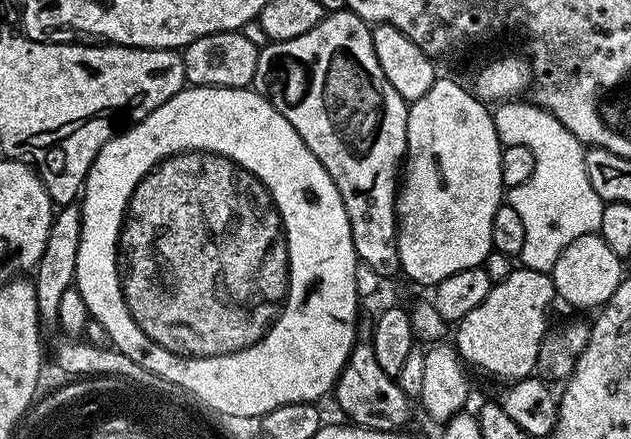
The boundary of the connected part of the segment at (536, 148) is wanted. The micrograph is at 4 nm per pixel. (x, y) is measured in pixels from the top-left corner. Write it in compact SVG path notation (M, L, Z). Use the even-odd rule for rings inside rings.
M509 99L497 104L491 114L501 146L521 145L528 147L534 155L533 174L521 186L509 188L506 201L514 207L514 211L518 211L522 224L526 226L526 243L522 243L519 264L526 269L548 273L554 267L558 255L562 255L562 251L566 251L566 247L570 247L574 239L582 239L582 235L590 235L599 230L606 202L600 198L598 191L594 191L590 183L584 158L585 146L574 134L566 131L566 127L562 127L562 123L553 113L526 99Z

